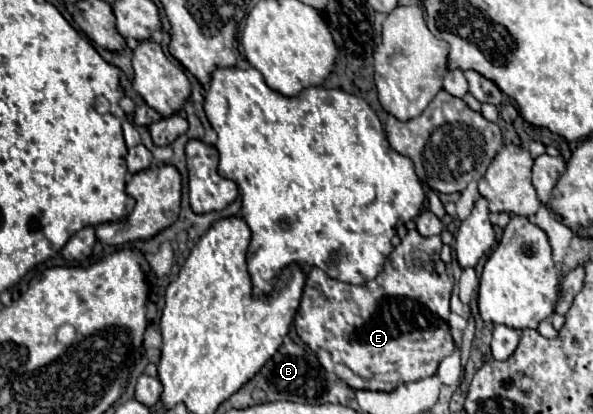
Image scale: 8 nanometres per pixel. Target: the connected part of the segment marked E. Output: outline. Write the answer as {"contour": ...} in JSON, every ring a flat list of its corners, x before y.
{"contour":[[410,230,388,256,384,270,360,286,338,282,320,268,310,270,294,326,328,372,336,372,350,388,378,392,436,372,442,358,454,352,448,328,452,280,434,272,440,248,440,236,422,238]]}

